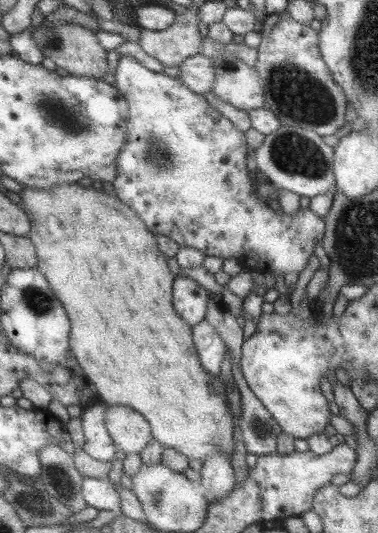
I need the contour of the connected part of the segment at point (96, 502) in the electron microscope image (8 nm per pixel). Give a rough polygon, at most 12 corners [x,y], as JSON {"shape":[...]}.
{"shape":[[83,477],[87,506],[118,511],[119,496],[106,479]]}

